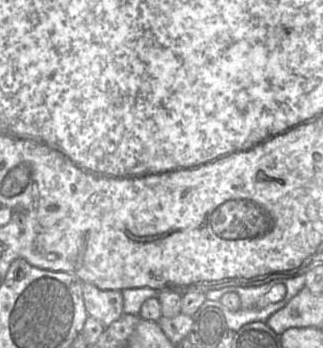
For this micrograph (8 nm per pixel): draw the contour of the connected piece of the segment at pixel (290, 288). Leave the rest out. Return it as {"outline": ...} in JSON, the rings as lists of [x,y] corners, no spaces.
{"outline":[[[297,275],[276,279],[258,286],[229,286],[209,290],[206,292],[206,296],[209,300],[218,301],[225,292],[233,292],[238,295],[242,303],[242,310],[232,310],[221,304],[229,328],[237,331],[247,323],[266,322],[273,313],[285,307],[289,300],[304,287],[304,275]]]}

